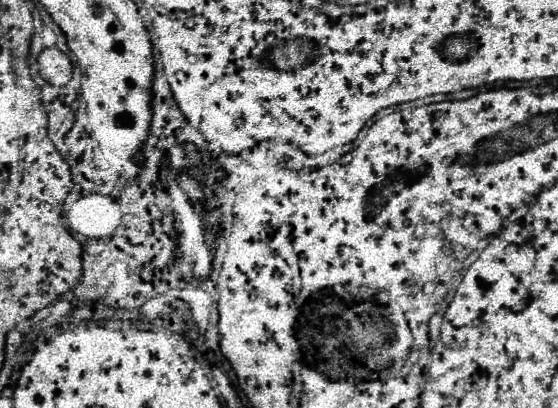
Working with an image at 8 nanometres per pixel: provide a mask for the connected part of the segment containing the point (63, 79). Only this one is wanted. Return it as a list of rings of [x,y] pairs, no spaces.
[[[46,47],[38,55],[40,77],[50,85],[66,85],[70,81],[70,61],[56,47]]]

